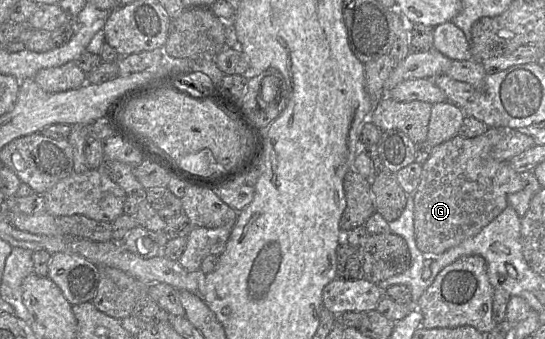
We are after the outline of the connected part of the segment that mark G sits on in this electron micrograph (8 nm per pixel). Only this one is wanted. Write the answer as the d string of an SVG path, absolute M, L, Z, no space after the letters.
M504 127L489 128L484 134L482 134L482 135L480 135L478 137L475 137L475 138L464 138L464 137L461 137L461 136L457 135L457 136L453 137L452 139L450 139L448 141L445 141L445 142L443 142L443 143L441 143L441 144L436 145L436 146L433 147L432 152L431 152L429 158L426 160L426 162L424 164L422 164L421 180L420 180L420 183L419 183L418 187L416 188L414 194L413 194L413 197L414 197L414 228L415 228L415 239L416 239L417 247L423 253L426 253L426 254L435 254L435 255L436 254L441 254L441 253L445 252L448 249L450 249L450 248L452 248L454 246L459 245L464 240L475 236L476 234L478 234L482 230L482 228L484 228L486 225L488 225L494 218L496 218L508 206L508 199L507 199L508 195L516 193L516 192L524 189L524 185L523 185L523 182L521 180L520 173L518 173L513 168L511 168L510 165L508 164L508 162L506 162L506 161L497 161L497 160L493 159L492 156L491 156L491 150L493 149L493 147L496 144L498 144L506 136L506 134L509 131L511 131L511 130L517 130L517 129L507 129L507 128L504 128Z

